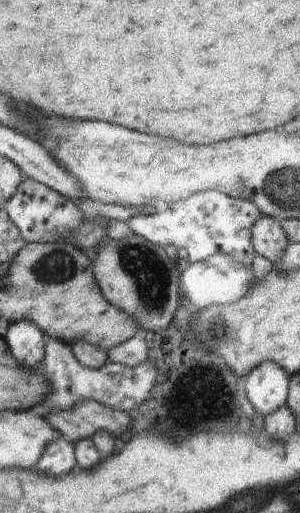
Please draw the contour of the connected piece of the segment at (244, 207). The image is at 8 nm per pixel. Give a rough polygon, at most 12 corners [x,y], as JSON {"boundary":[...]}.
{"boundary":[[220,191],[136,213],[125,223],[187,262],[257,254],[252,201]]}

